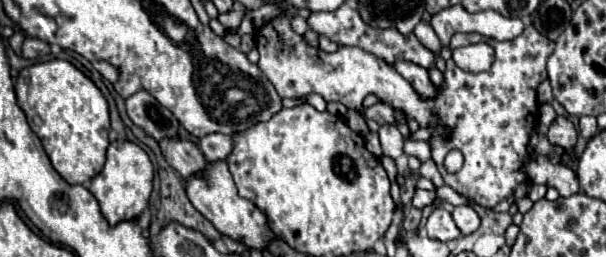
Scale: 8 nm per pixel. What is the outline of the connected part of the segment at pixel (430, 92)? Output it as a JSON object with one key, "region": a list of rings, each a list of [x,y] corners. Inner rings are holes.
{"region":[[[396,60],[396,62],[392,64],[392,68],[394,68],[400,76],[404,76],[404,78],[416,88],[416,92],[418,92],[422,98],[428,98],[428,96],[434,96],[434,94],[436,94],[436,86],[430,82],[428,72],[426,72],[422,66],[418,66],[418,64],[414,64],[414,62],[408,62],[408,60]]]}

